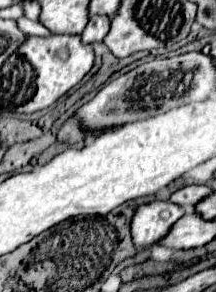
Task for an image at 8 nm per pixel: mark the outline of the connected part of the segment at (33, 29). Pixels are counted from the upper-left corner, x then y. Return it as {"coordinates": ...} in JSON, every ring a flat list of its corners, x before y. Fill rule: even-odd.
{"coordinates":[[19,18,17,20,19,28,29,34,29,36,51,36,51,30,47,30,45,26,41,26,41,22,33,22,33,20,27,20,27,18]]}

